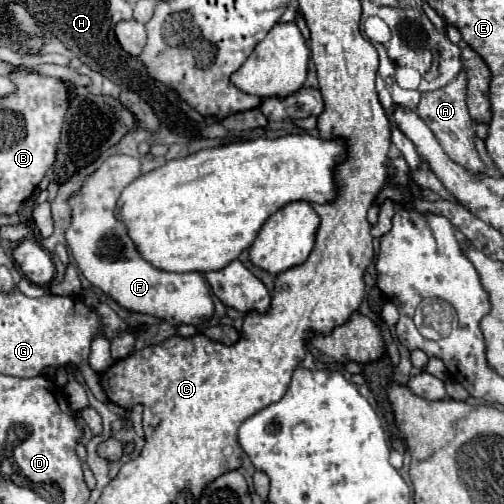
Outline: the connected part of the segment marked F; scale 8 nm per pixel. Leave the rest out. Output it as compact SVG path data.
M112 155L84 179L80 191L68 197L68 205L72 209L72 223L66 229L68 249L82 275L94 287L110 295L122 309L140 315L154 315L170 325L198 325L214 313L210 289L202 273L168 273L156 269L152 263L142 259L136 243L128 237L124 221L114 213L120 191L138 175L142 175L140 159L130 155Z

